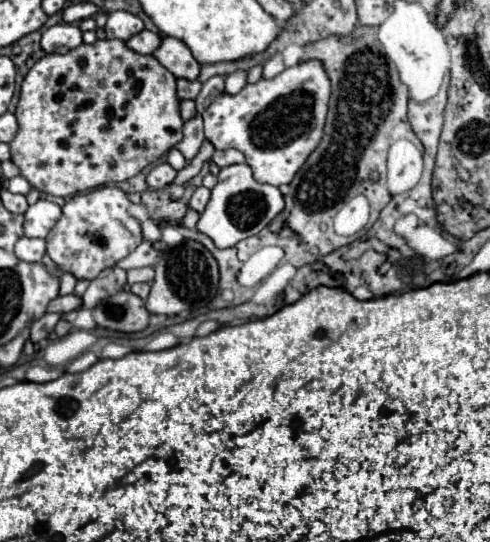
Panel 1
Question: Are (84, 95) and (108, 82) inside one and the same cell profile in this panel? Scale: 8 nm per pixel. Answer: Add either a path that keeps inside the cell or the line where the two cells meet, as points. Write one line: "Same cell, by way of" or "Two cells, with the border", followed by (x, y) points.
Same cell, by way of (96, 89)

